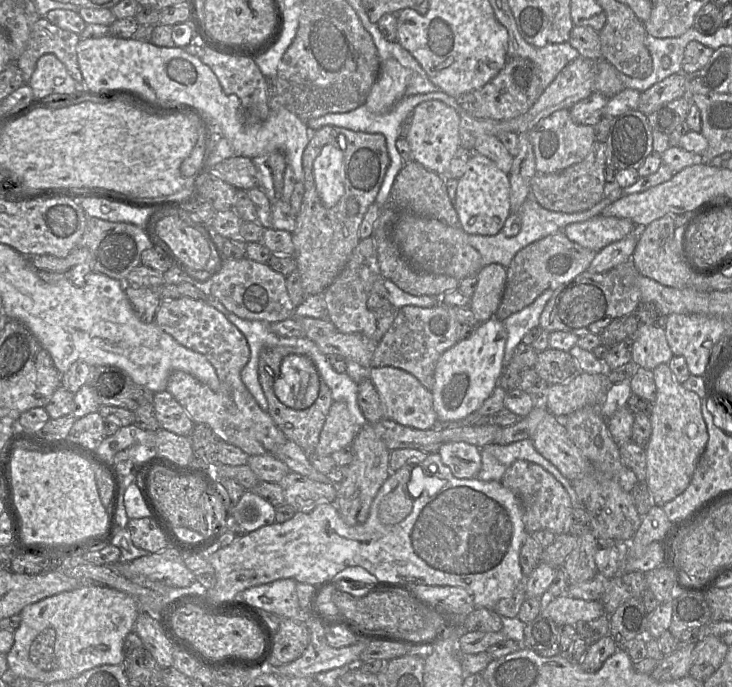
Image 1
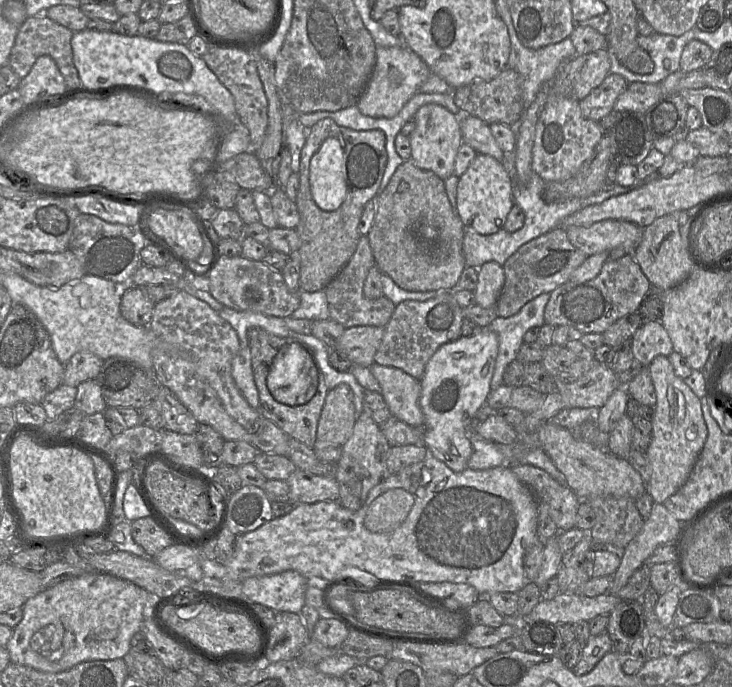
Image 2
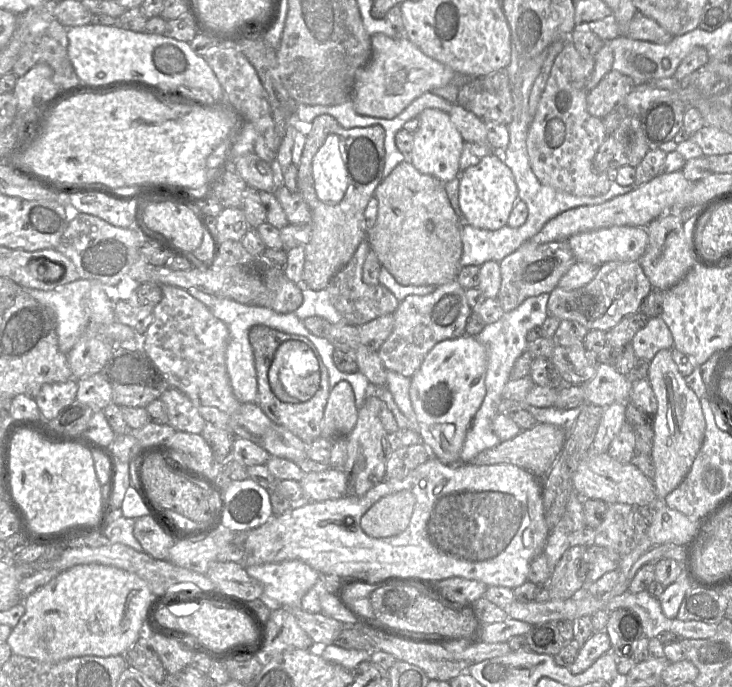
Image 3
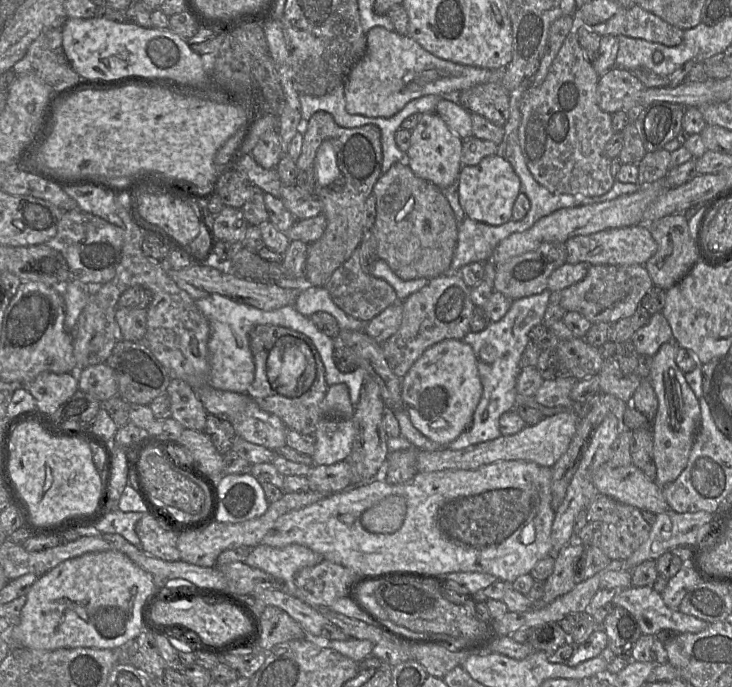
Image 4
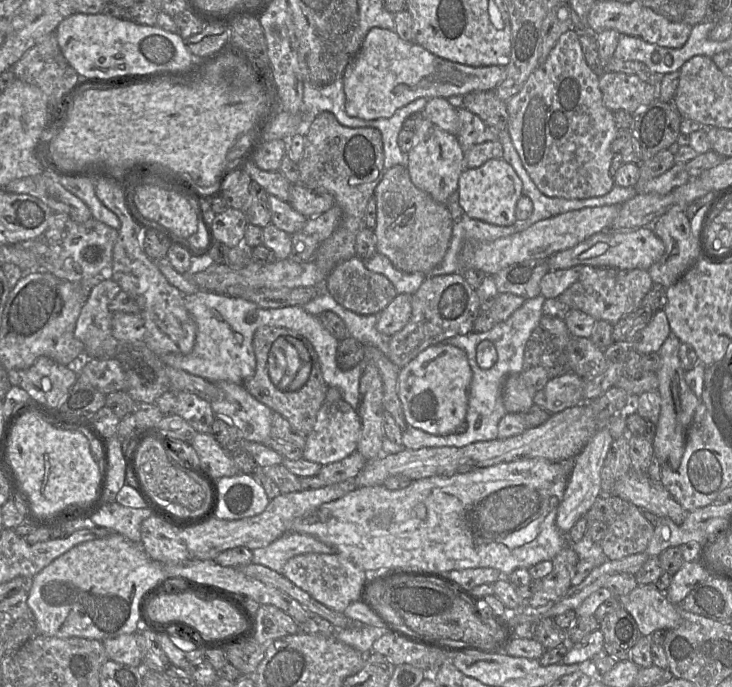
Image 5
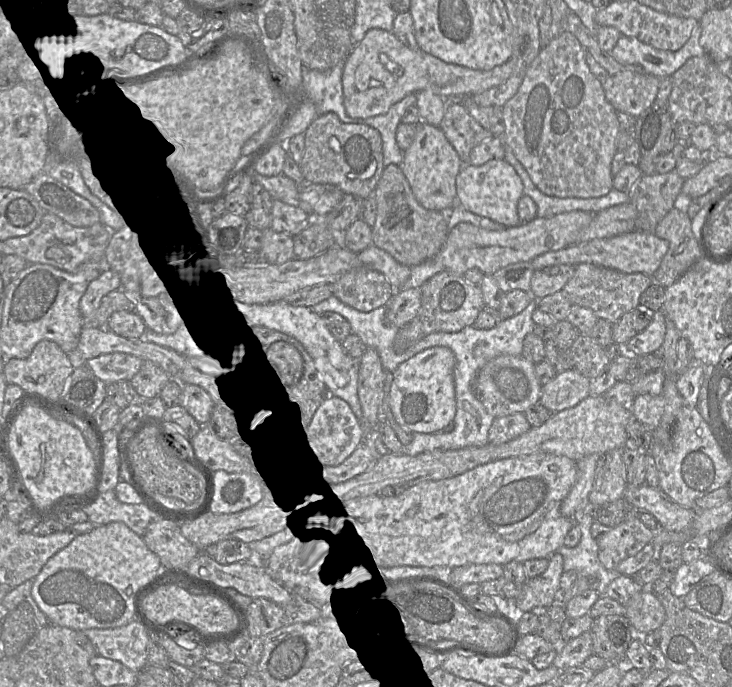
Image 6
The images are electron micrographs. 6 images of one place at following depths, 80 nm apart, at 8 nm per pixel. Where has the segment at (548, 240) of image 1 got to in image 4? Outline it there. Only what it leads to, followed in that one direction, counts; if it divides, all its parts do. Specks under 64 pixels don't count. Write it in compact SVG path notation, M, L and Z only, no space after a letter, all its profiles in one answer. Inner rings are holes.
M543 243L534 251L515 256L495 265L496 274L493 289L512 301L540 294L547 290L550 275L565 264L566 259L567 250L565 243Z

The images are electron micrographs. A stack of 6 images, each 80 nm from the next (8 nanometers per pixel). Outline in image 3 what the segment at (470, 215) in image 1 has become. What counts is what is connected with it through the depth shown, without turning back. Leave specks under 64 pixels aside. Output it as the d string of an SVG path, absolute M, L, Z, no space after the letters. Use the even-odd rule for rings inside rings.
M493 152L484 156L478 164L462 171L459 179L459 206L464 223L485 230L498 230L507 225L518 200L518 189L513 173L503 162L501 154Z

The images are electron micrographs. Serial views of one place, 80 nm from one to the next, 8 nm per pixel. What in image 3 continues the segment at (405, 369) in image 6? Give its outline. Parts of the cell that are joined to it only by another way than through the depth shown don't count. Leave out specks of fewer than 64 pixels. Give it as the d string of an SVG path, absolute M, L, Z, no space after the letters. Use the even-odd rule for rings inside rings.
M463 335L437 343L411 377L410 399L417 417L420 442L446 465L460 462L467 430L486 394L486 347L476 338Z

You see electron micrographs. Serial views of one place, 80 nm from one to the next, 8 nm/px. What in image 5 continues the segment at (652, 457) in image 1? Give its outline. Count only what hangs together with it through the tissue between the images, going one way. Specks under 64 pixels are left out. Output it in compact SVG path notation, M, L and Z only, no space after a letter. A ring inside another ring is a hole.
M671 332L658 352L660 363L656 371L658 378L657 391L661 397L661 409L658 421L653 426L652 446L654 459L661 466L668 466L672 470L677 470L680 466L686 444L687 431L693 422L699 405L699 398L696 397L684 378L685 371L679 359L680 344L679 338Z

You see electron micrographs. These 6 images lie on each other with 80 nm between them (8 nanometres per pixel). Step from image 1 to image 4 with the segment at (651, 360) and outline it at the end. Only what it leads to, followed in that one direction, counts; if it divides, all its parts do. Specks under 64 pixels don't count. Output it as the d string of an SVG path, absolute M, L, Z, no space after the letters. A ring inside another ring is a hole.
M659 312L651 315L650 321L632 336L631 342L639 355L654 356L661 345L674 341L671 327Z

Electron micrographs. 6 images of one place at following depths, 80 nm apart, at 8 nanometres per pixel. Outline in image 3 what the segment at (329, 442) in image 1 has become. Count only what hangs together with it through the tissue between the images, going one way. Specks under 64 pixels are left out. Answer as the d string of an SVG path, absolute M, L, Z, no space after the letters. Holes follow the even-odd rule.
M340 381L329 391L320 425L320 437L333 439L348 436L353 430L358 417L354 393L351 385Z

